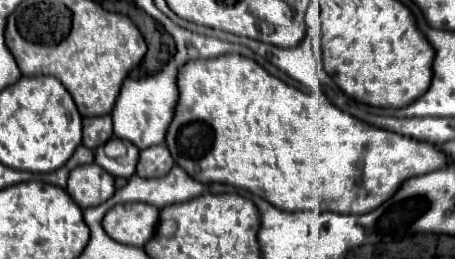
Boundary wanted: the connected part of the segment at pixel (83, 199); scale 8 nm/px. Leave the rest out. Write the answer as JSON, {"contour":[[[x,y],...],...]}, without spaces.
{"contour":[[[90,163],[70,171],[66,191],[82,209],[86,209],[108,201],[114,195],[116,187],[114,177],[102,171],[102,167],[98,167],[96,163]]]}

